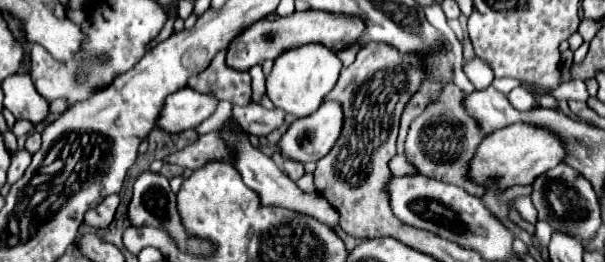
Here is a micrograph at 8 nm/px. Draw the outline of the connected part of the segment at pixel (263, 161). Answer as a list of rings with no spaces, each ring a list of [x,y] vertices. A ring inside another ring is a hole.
[[[227,124],[221,128],[223,130],[223,138],[231,144],[233,152],[235,152],[235,168],[239,170],[243,182],[255,190],[261,198],[261,204],[265,206],[279,206],[279,208],[287,208],[287,210],[295,210],[299,214],[305,214],[305,216],[311,216],[315,220],[319,220],[321,224],[329,226],[329,228],[337,228],[339,226],[339,212],[335,212],[335,208],[331,208],[331,204],[327,200],[323,200],[323,196],[319,196],[317,192],[301,192],[297,188],[297,184],[281,170],[275,166],[275,162],[271,158],[267,158],[261,150],[257,150],[255,146],[251,146],[251,142],[247,140],[247,134],[241,132],[239,136],[235,134],[229,134],[227,130]]]

